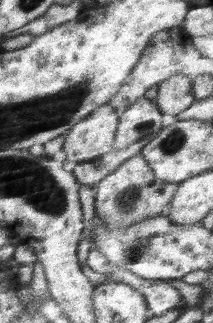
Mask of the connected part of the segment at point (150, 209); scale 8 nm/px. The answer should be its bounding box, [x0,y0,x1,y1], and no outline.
[96,153,178,227]

